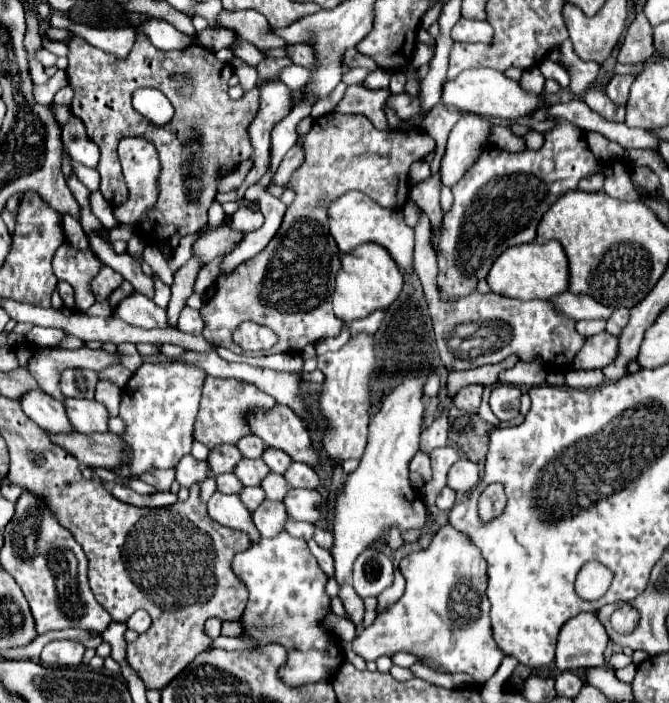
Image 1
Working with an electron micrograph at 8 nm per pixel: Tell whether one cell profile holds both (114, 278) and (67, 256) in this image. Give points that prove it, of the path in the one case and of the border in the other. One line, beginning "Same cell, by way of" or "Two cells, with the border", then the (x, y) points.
Two cells, with the border (96, 302), (90, 283), (92, 279), (98, 276), (103, 265)

